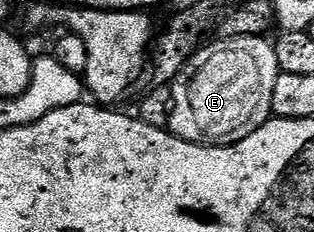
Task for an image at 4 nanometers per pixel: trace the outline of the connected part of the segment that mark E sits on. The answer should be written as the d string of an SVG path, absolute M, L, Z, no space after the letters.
M230 37L217 39L213 49L202 47L189 61L184 74L172 86L173 110L168 123L170 133L185 141L196 141L199 145L216 147L233 145L236 141L247 139L259 127L270 120L273 112L273 92L279 76L277 60L272 44L264 37Z

